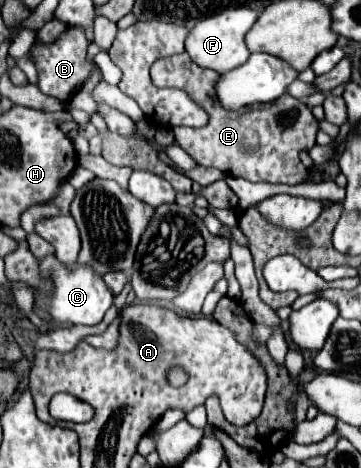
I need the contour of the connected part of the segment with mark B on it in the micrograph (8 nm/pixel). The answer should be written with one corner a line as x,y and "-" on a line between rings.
69,26
51,44
39,44
35,40
35,44
31,48
31,54
33,54
33,62
35,62
35,68
37,68
37,76
39,76
37,88
43,94
53,96
53,98
57,98
61,102
67,102
77,92
81,92
85,82
91,78
93,70
97,68
97,64
87,58
87,46
89,46
89,40
85,38
85,32
83,32
81,26

